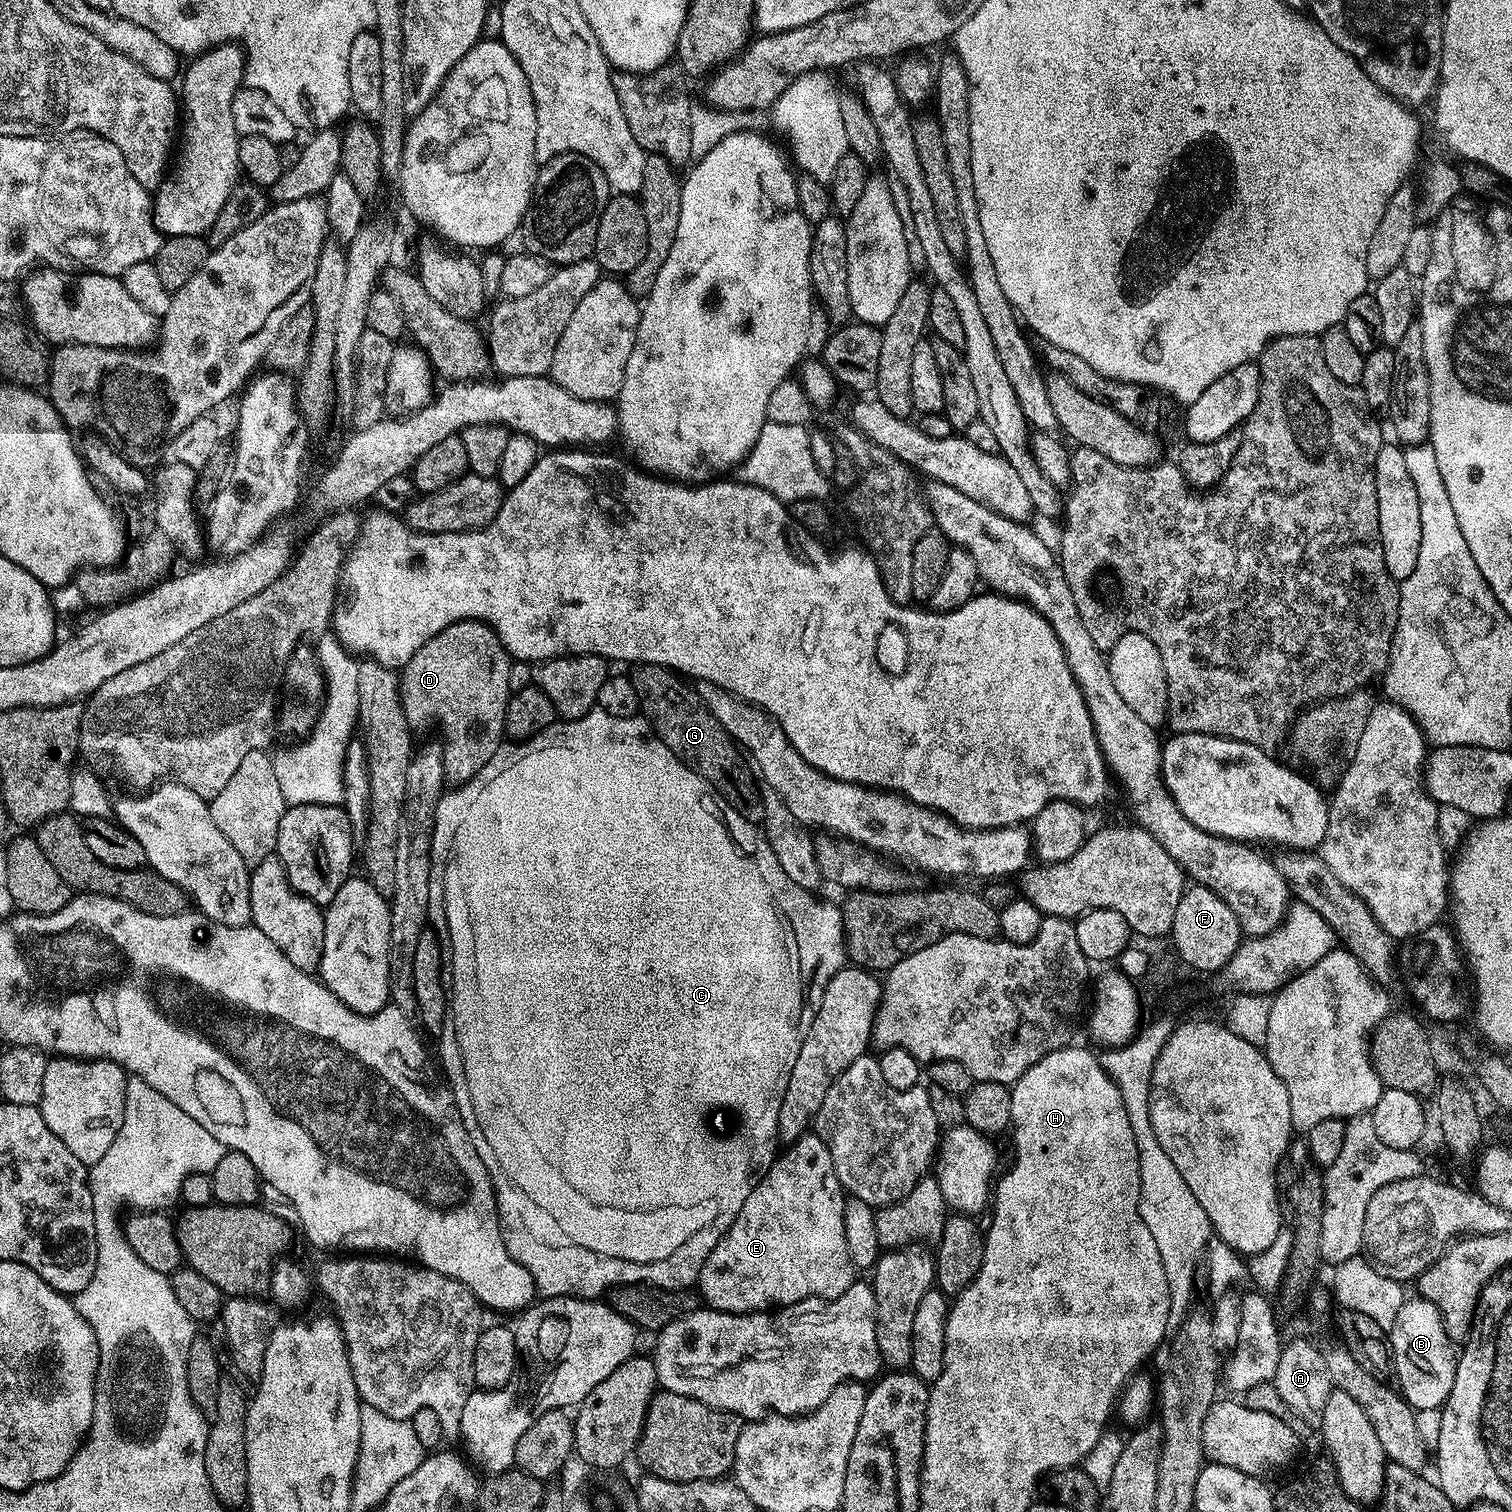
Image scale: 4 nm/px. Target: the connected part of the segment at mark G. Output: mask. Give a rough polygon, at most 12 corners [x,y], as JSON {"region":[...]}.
{"region":[[638,664],[630,682],[656,737],[763,821],[749,761],[695,687]]}

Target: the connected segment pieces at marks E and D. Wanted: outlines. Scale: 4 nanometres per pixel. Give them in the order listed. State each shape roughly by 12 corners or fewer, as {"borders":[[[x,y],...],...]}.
{"borders":[[[799,1136],[698,1281],[718,1312],[833,1300],[854,1283],[846,1193]],[[480,620],[399,673],[409,725],[440,724],[444,774],[502,746],[512,660]]]}

